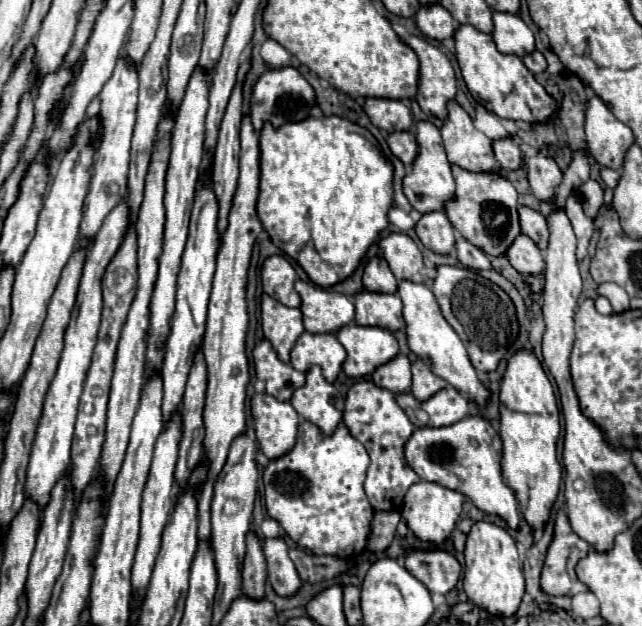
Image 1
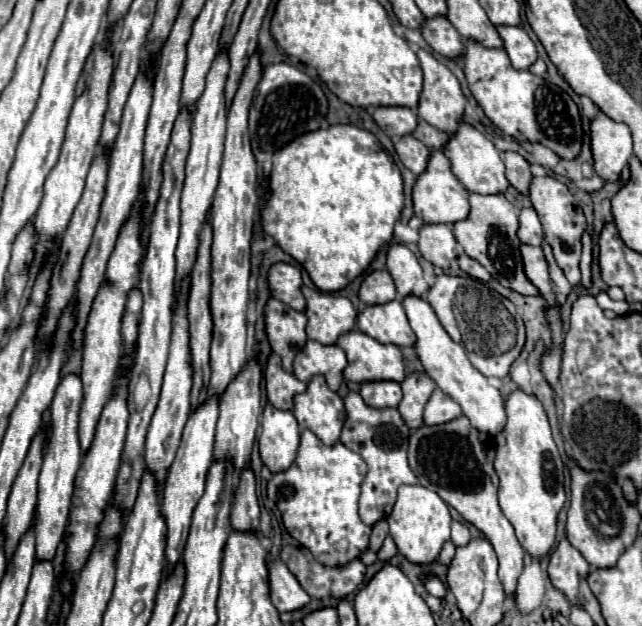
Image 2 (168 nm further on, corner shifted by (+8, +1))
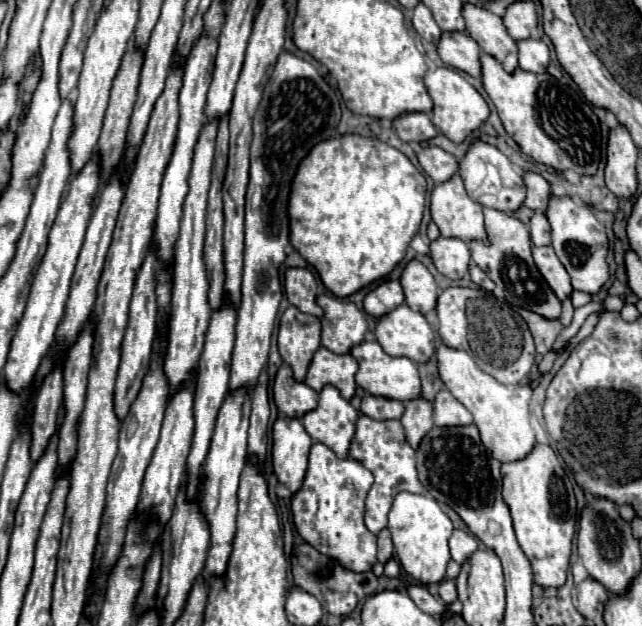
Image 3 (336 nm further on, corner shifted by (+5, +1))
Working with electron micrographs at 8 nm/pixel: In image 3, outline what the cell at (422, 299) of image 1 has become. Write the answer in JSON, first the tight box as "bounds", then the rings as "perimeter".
{"bounds":[435,343,537,463],"perimeter":[[[437,343],[435,357],[437,357],[437,369],[441,375],[441,381],[455,395],[455,399],[463,403],[465,409],[473,415],[473,421],[481,433],[481,439],[485,447],[495,455],[495,459],[499,459],[501,463],[523,459],[537,443],[535,431],[529,423],[529,409],[527,409],[527,401],[531,397],[529,383],[503,385],[495,381],[489,373],[481,371],[467,351],[453,349],[443,343]]]}

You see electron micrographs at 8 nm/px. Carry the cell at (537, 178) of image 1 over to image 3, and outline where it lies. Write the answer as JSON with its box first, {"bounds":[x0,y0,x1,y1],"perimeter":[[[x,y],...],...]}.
{"bounds":[545,193,609,295],"perimeter":[[[551,193],[545,215],[551,225],[551,247],[555,249],[555,255],[559,257],[567,273],[571,275],[573,289],[595,295],[609,279],[609,267],[605,261],[609,251],[609,241],[607,241],[605,227],[595,219],[595,215],[587,205],[577,205],[567,195],[557,197]]]}

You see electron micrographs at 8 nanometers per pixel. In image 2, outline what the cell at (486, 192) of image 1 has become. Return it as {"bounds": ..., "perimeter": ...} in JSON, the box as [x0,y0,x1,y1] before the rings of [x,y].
{"bounds":[452,193,540,295],"perimeter":[[[470,193],[470,215],[464,221],[458,221],[452,225],[454,229],[454,237],[458,241],[458,245],[464,249],[464,253],[472,259],[476,259],[480,265],[484,265],[488,269],[488,273],[506,289],[512,289],[520,295],[540,295],[540,291],[530,283],[530,279],[524,275],[524,265],[522,265],[522,255],[520,255],[520,239],[516,235],[518,231],[518,209],[506,201],[504,195],[476,195]]]}

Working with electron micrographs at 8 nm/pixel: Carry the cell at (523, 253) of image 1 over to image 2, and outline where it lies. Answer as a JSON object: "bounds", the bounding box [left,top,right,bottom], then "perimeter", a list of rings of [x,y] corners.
{"bounds":[522,245,554,305],"perimeter":[[[522,245],[522,261],[524,261],[524,271],[528,279],[540,289],[544,299],[552,305],[554,303],[554,293],[552,293],[552,283],[548,275],[548,261],[544,257],[542,247],[532,247],[532,245]]]}

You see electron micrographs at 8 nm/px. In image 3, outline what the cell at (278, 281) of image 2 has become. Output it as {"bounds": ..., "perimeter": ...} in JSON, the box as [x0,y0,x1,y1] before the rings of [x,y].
{"bounds":[285,267,323,317],"perimeter":[[[291,267],[285,271],[285,295],[291,305],[301,309],[303,313],[323,317],[321,307],[315,303],[317,283],[309,269]]]}

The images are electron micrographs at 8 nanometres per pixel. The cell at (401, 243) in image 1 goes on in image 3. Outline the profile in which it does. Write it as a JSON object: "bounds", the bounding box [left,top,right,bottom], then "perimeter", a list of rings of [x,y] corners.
{"bounds":[399,259,437,315],"perimeter":[[[411,259],[405,265],[399,281],[401,281],[403,293],[405,293],[405,303],[413,311],[427,315],[435,309],[437,285],[433,281],[433,275],[427,271],[427,267],[421,261]]]}

